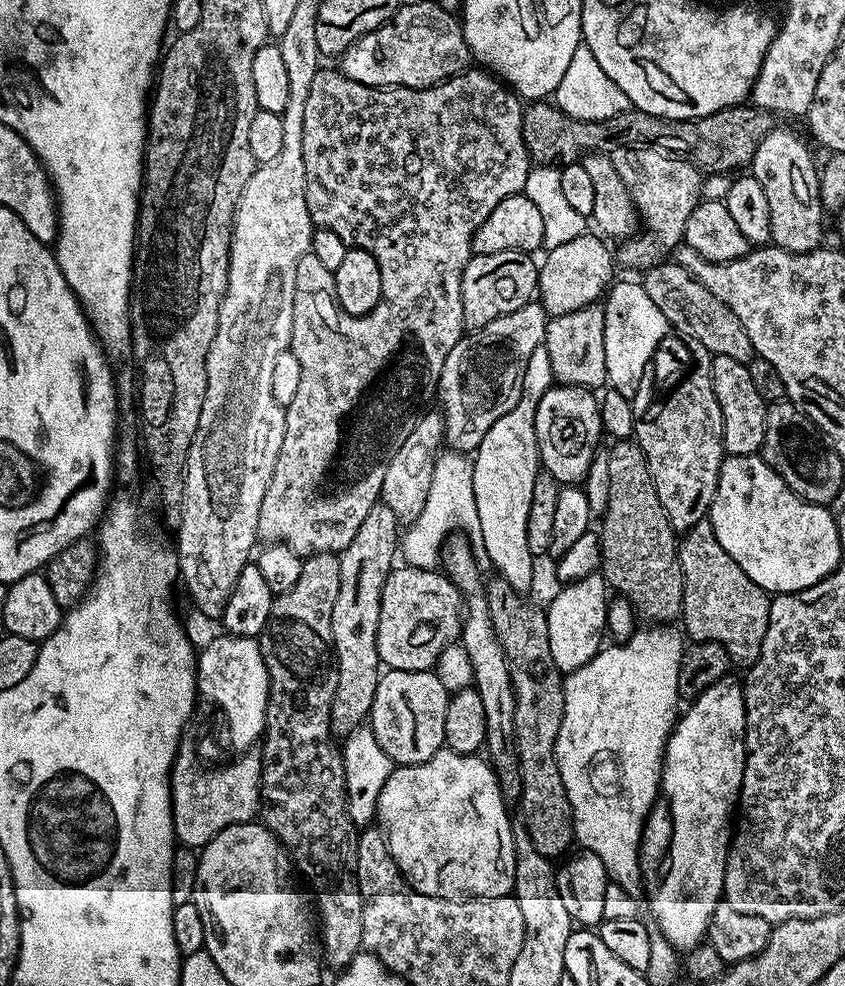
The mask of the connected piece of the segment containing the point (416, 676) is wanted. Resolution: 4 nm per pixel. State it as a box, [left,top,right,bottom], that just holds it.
[370,670,449,765]

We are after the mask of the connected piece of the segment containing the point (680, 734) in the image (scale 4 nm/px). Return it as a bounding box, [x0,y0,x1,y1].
[640,678,746,950]

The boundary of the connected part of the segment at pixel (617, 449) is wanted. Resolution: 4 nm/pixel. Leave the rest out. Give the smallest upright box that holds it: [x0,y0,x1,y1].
[598,439,684,622]

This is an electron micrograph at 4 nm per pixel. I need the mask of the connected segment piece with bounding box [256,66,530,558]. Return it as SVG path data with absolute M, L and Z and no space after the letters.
M324 66L318 74L314 74L310 95L306 97L306 118L302 130L302 156L306 166L306 210L317 229L338 234L348 248L361 248L374 254L374 262L378 262L378 270L382 274L382 294L374 310L364 316L350 315L338 302L332 272L324 268L320 259L309 252L296 261L294 317L289 347L301 367L302 382L294 394L294 402L286 405L282 450L278 450L278 462L274 466L270 486L262 498L262 510L258 510L256 535L261 541L286 545L301 558L343 552L346 546L350 546L350 542L354 542L354 534L358 534L358 526L362 526L366 514L370 514L370 510L381 499L380 491L386 478L386 466L390 466L390 458L394 458L398 446L406 442L406 434L410 434L418 419L416 404L412 399L419 394L424 380L429 380L432 386L439 385L442 362L446 362L446 354L450 354L450 350L454 350L461 336L465 335L462 274L474 255L472 235L504 198L523 193L530 169L528 151L522 142L522 101L507 84L491 72L472 66L449 80L442 81L441 84L433 84L430 88L371 88L346 78L343 72L332 68Z

